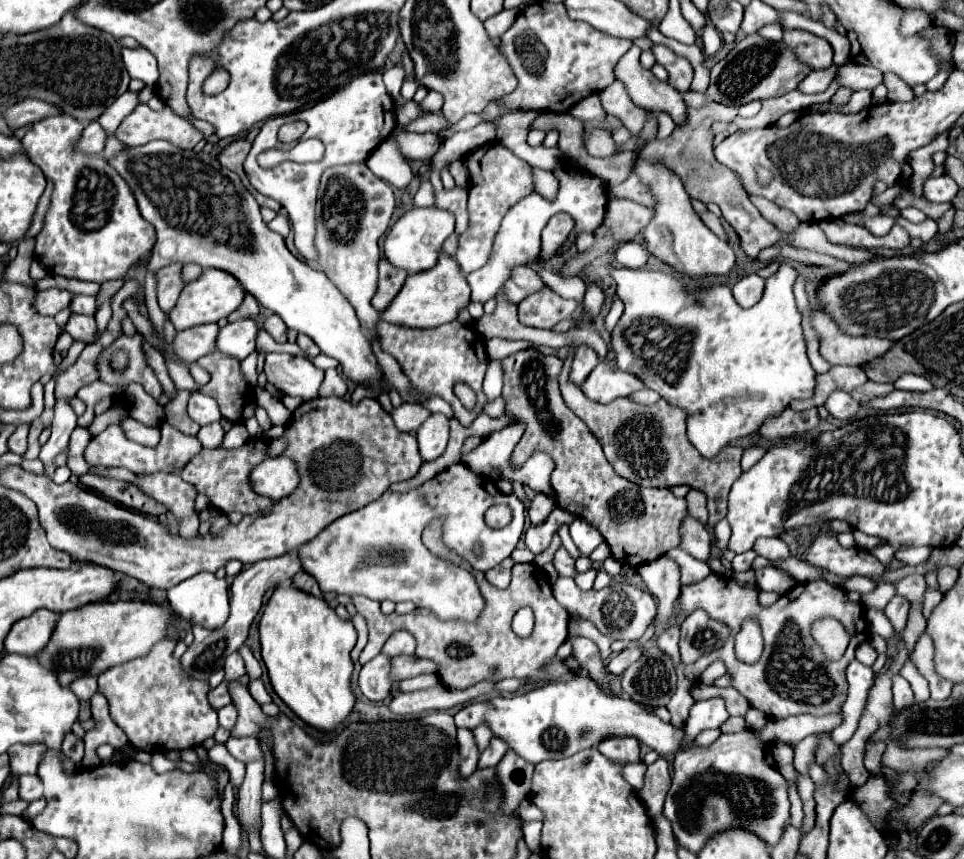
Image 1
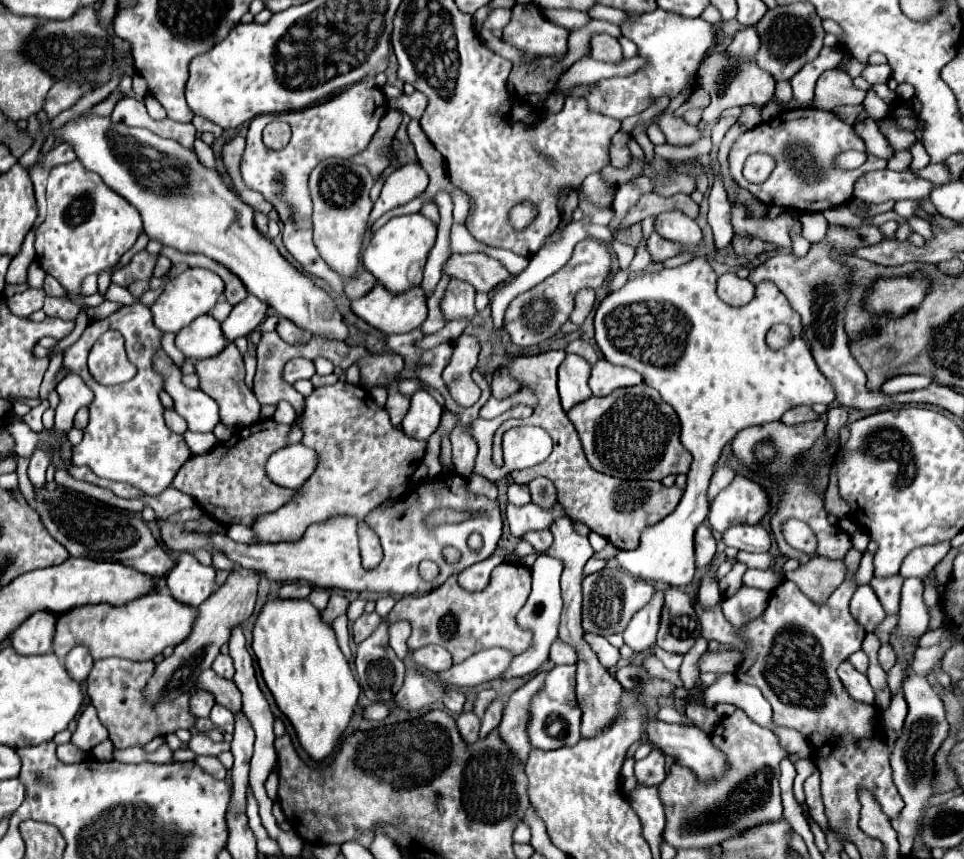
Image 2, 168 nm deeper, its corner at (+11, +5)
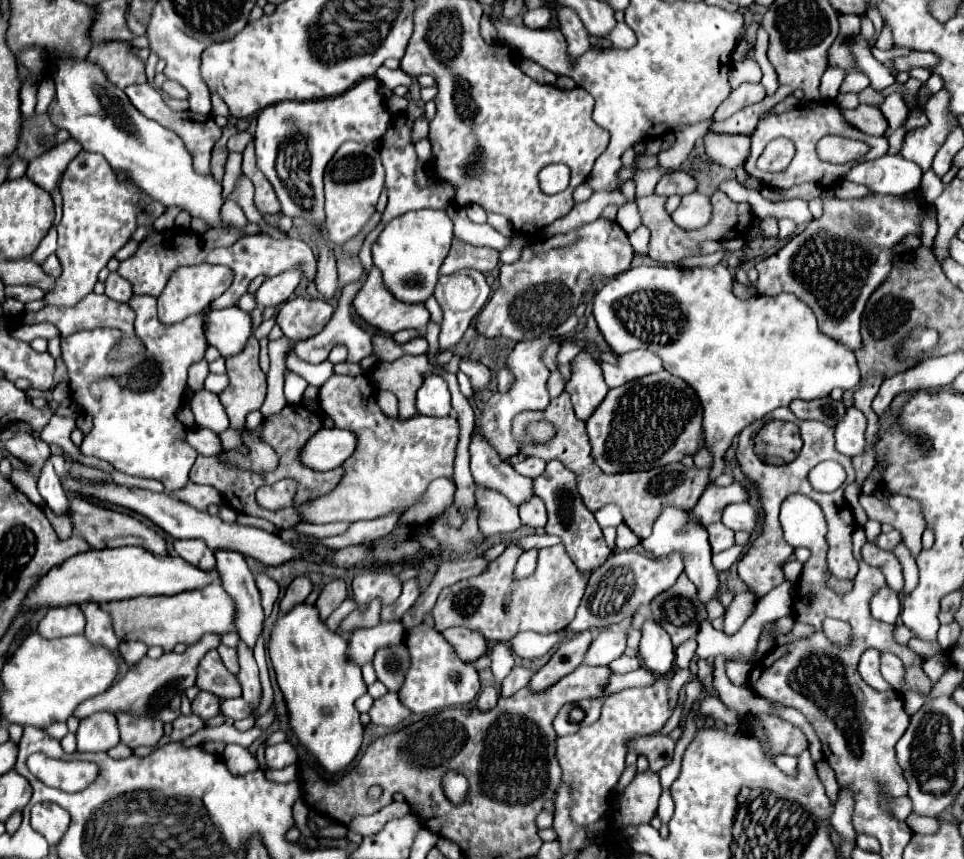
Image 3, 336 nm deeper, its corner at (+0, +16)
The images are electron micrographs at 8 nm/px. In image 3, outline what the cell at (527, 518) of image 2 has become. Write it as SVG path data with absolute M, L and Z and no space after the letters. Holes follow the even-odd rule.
M477 432L471 434L469 454L471 454L471 474L477 486L503 494L515 506L523 504L523 500L529 500L533 496L531 480L517 474L509 462L501 460L497 450Z

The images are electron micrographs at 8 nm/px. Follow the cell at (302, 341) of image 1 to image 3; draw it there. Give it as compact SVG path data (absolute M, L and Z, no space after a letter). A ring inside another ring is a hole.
M295 298L283 304L277 314L277 324L291 342L299 342L321 332L331 320L331 314L333 306L325 300Z

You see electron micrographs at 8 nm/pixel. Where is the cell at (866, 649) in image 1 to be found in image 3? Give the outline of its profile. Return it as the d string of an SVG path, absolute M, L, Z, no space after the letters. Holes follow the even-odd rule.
M883 652L883 668L881 668L883 678L891 684L893 690L901 692L901 688L905 686L905 666L903 662L889 652Z

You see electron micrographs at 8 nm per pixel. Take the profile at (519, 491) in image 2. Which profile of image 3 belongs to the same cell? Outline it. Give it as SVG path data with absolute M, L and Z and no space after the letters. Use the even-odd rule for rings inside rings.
M525 458L525 460L517 462L513 468L515 468L519 474L527 476L527 478L535 478L535 476L539 476L539 474L543 472L545 460L541 460L541 458Z

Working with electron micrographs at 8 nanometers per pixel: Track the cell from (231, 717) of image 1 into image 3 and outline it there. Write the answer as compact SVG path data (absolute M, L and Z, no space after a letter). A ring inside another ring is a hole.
M231 698L231 700L225 700L221 704L221 712L227 716L227 718L233 718L233 720L243 720L247 716L251 716L251 706L243 700L243 698Z

